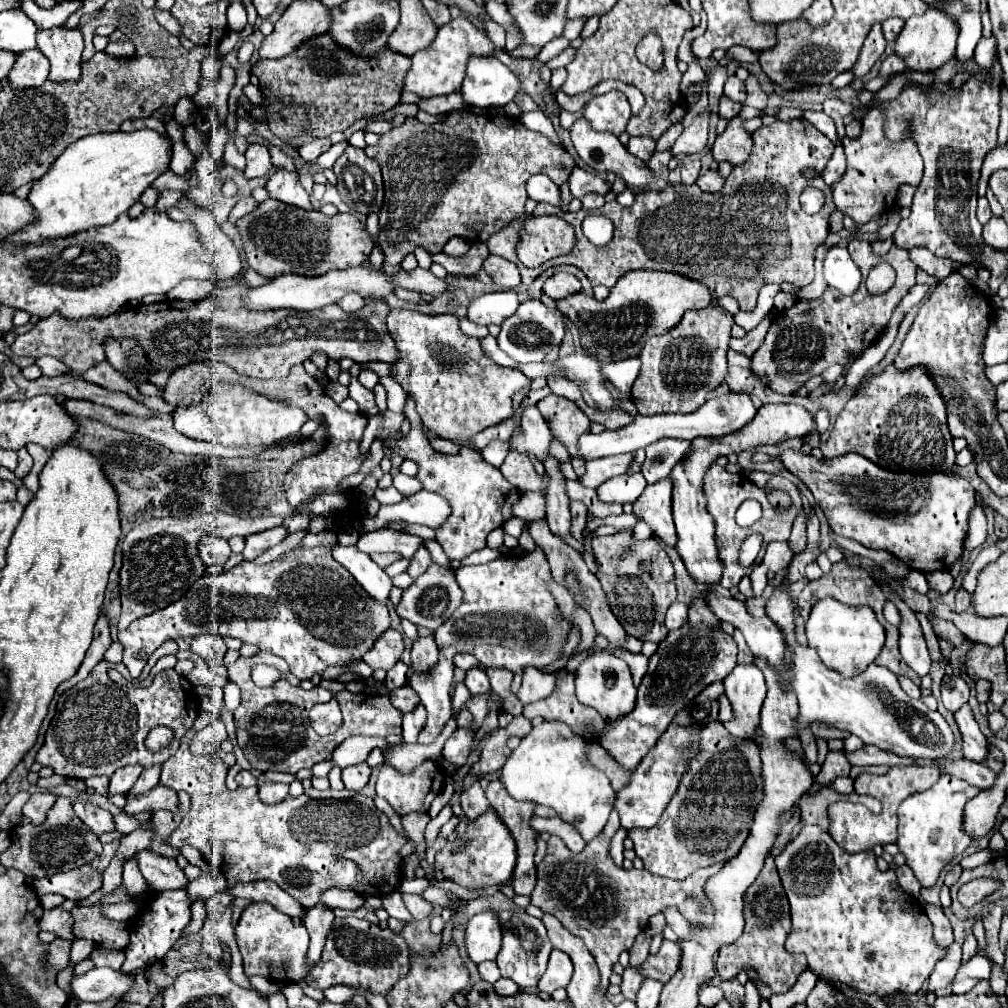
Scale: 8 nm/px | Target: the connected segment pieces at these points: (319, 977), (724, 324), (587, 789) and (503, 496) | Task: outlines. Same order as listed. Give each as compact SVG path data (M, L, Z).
M349 916L345 920L337 918L327 936L321 960L311 970L309 978L305 978L305 982L317 990L327 990L331 986L343 984L385 996L385 992L391 990L391 986L399 982L399 978L407 976L407 970L409 970L409 946L401 934L389 928L381 930L379 926L367 920Z
M717 306L703 310L689 310L681 322L663 336L647 340L641 358L641 372L633 384L631 396L639 414L665 414L665 412L695 412L707 394L717 388L727 374L727 348L733 316Z
M543 722L521 738L521 744L511 750L505 766L487 778L503 782L505 790L517 800L553 808L561 820L573 824L589 842L603 830L615 792L609 778L585 760L583 750L587 744L589 740L575 736L567 724Z
M407 396L405 402L405 416L411 422L411 430L407 438L385 438L383 446L409 458L419 464L417 478L421 480L425 490L437 492L451 504L449 520L437 528L437 542L443 546L449 560L463 560L471 552L485 548L485 538L491 530L503 526L511 518L511 506L519 500L519 490L513 488L499 468L491 466L481 458L479 452L471 448L461 448L457 456L437 454L423 436L423 424L415 410L415 400Z

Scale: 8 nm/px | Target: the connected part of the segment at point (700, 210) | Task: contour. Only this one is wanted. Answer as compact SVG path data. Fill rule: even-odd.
M803 118L761 126L751 134L751 140L753 150L749 158L733 168L723 190L715 194L701 192L695 184L687 186L687 190L665 186L663 190L641 190L635 194L635 198L651 198L651 244L645 242L649 234L641 228L643 218L631 216L631 208L623 208L617 202L607 202L599 212L593 212L607 216L615 224L613 240L607 246L591 244L581 232L581 222L591 212L579 210L575 214L563 214L559 208L541 202L533 214L561 216L575 228L577 240L567 256L553 258L541 268L547 270L557 264L573 264L585 272L593 286L603 284L609 288L631 270L677 272L703 282L713 298L733 296L745 312L755 310L757 294L761 286L769 282L789 282L797 288L811 284L815 276L813 254L829 234L829 216L835 210L835 204L831 188L823 178L807 180L801 172L805 166L813 166L821 172L835 146ZM807 186L825 188L827 202L817 214L805 214L799 206L799 194Z

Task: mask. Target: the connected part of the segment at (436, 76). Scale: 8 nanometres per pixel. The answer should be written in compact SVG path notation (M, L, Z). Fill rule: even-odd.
M459 16L455 20L451 20L447 26L443 26L433 44L429 46L429 50L417 52L413 56L413 66L405 76L405 86L403 90L415 92L421 98L433 98L433 96L443 96L443 94L451 94L455 90L461 88L461 80L465 76L465 68L467 68L467 60L471 54L481 54L481 56L491 56L493 52L493 44L491 40L485 36L485 32L477 30L465 16Z

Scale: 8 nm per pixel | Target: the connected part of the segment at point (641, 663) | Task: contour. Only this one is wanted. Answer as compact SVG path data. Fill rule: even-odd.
M611 650L615 656L619 656L619 658L623 658L627 664L629 664L629 668L631 668L631 676L633 676L633 680L635 680L635 686L638 687L641 684L641 678L645 676L645 672L647 672L647 658L643 656L643 654L633 654L633 652L629 652L629 650Z

